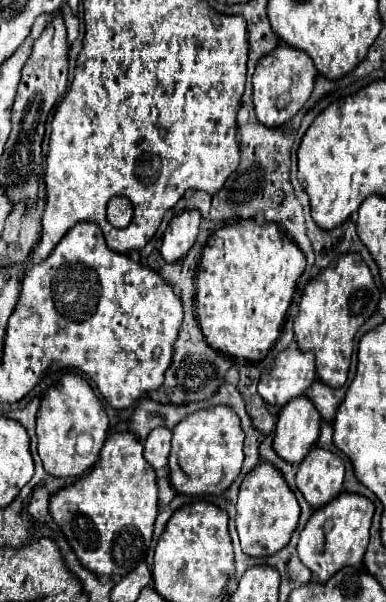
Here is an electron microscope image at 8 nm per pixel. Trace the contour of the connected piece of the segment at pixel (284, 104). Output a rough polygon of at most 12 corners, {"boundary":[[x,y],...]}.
{"boundary":[[279,44],[253,74],[257,120],[281,126],[311,96],[317,70]]}

